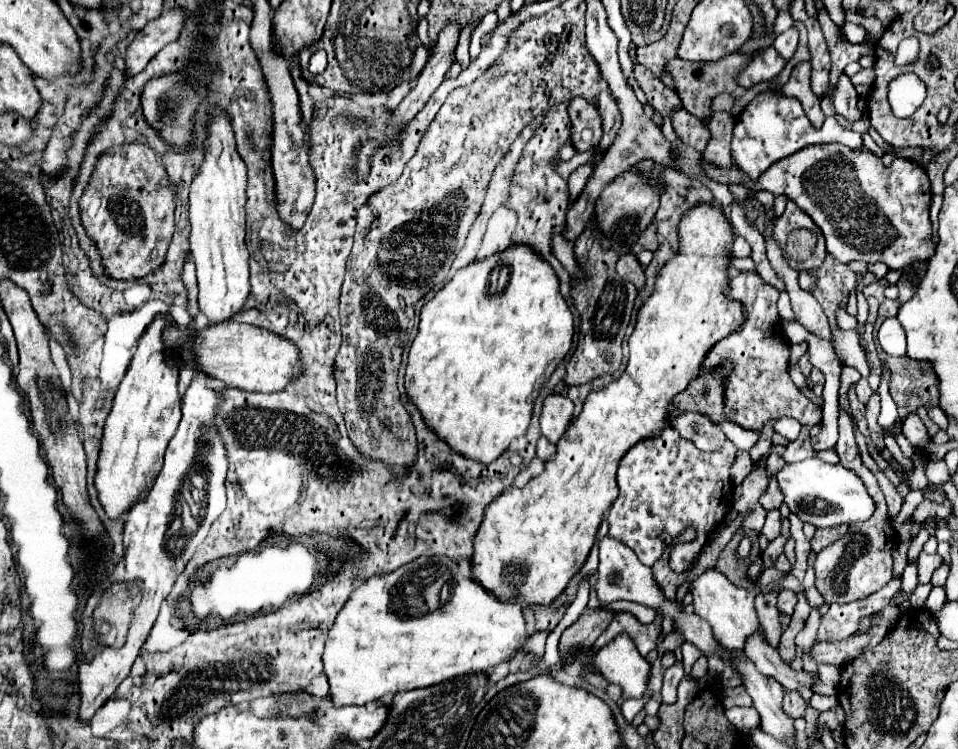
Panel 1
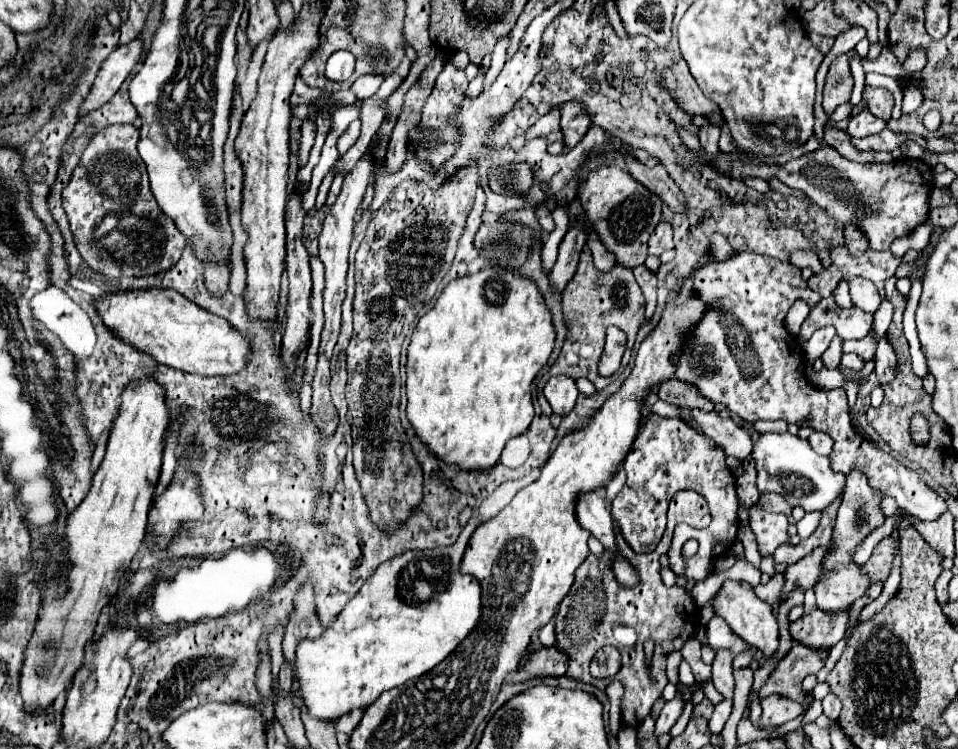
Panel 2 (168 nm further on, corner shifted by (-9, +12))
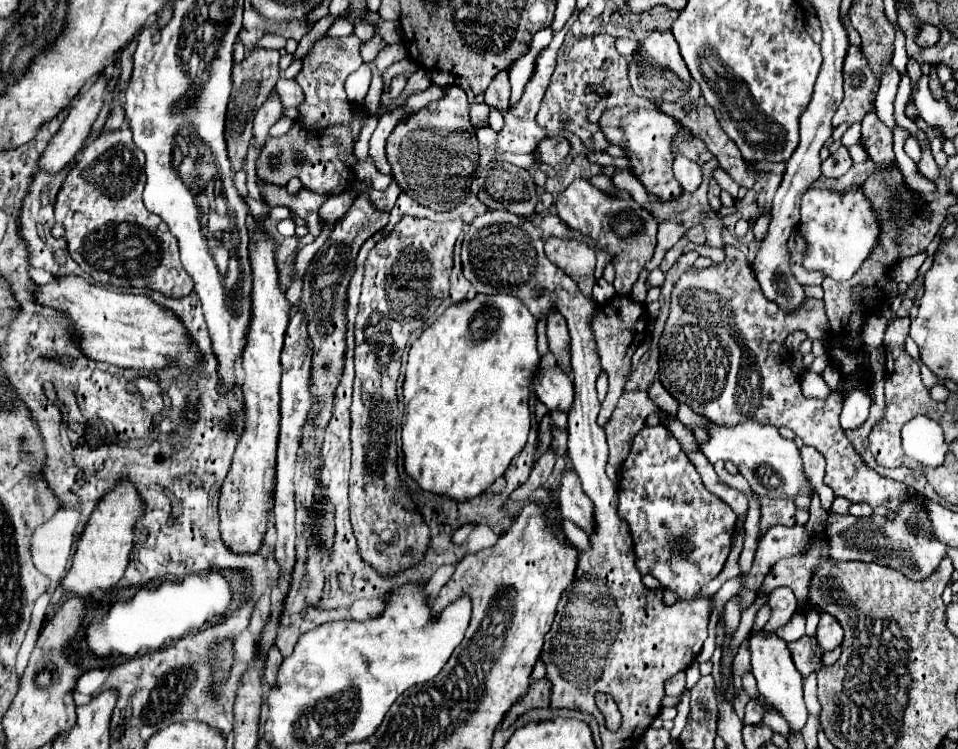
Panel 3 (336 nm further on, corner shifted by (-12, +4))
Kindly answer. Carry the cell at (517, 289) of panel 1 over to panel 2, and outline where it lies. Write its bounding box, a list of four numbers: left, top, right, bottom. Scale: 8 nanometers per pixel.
[406,268,554,472]

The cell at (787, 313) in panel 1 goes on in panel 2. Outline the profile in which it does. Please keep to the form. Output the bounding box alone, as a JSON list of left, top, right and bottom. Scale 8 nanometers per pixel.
[786,302,810,336]

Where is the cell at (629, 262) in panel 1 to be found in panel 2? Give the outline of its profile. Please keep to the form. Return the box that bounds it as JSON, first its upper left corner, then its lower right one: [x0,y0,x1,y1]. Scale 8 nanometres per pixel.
[634,266,656,320]

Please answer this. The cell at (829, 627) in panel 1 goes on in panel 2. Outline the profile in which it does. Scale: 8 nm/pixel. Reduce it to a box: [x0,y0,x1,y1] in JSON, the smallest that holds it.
[790,610,848,652]

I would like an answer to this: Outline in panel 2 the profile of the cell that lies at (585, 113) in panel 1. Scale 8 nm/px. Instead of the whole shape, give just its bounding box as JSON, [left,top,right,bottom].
[560,102,590,150]

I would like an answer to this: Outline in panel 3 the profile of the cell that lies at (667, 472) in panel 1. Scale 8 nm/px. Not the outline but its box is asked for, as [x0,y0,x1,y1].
[617,424,737,598]

